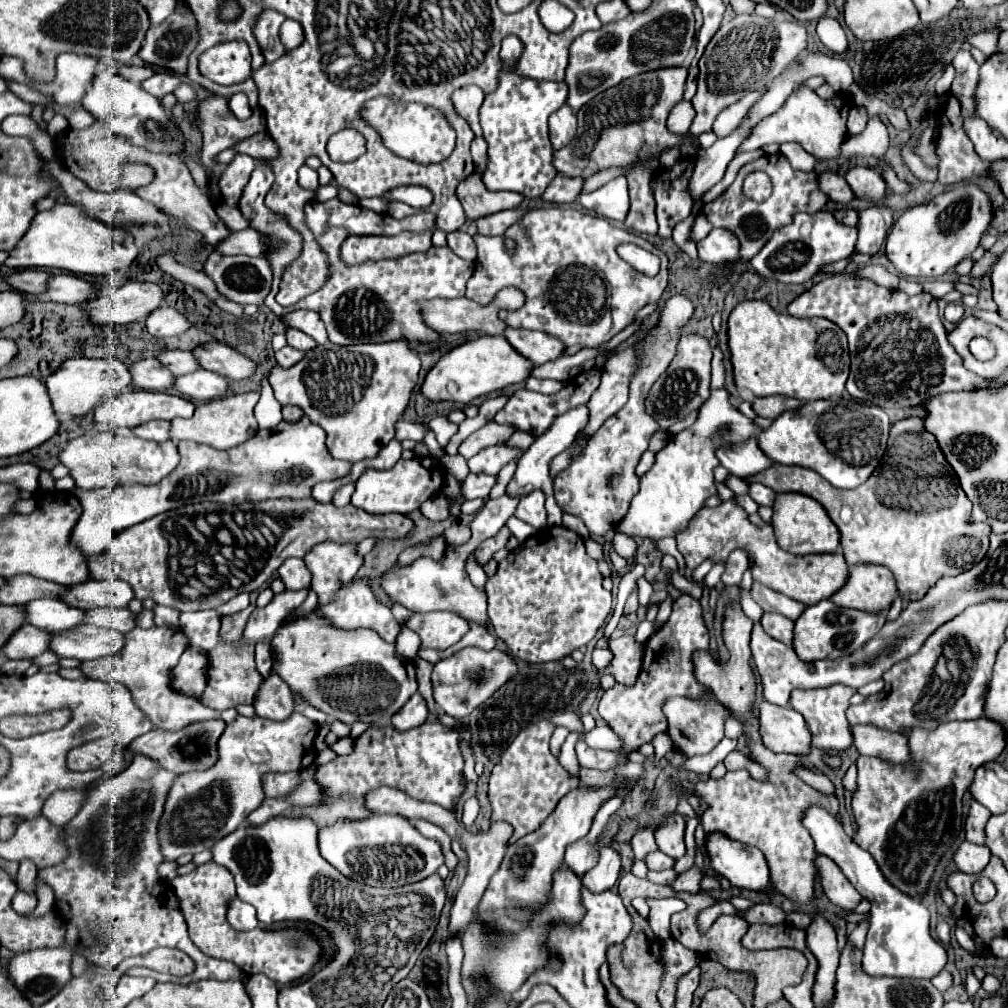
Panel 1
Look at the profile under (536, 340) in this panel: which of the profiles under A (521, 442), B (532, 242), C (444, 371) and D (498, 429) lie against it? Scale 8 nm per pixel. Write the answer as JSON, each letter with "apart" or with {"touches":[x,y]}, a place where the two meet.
{"A":"apart","B":{"touches":[540,331]},"C":{"touches":[516,350]},"D":"apart"}

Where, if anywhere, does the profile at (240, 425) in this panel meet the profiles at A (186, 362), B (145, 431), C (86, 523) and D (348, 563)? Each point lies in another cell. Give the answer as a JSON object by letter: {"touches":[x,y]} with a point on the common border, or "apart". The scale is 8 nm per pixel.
{"A":"apart","B":{"touches":[168,431]},"C":{"touches":[216,446]},"D":"apart"}

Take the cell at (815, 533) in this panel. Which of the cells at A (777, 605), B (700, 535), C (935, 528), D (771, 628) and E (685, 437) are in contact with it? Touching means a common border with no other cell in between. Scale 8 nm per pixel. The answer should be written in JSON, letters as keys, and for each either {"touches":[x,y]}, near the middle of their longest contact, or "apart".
{"A":"apart","B":{"touches":[793,553]},"C":{"touches":[822,507]},"D":"apart","E":"apart"}

